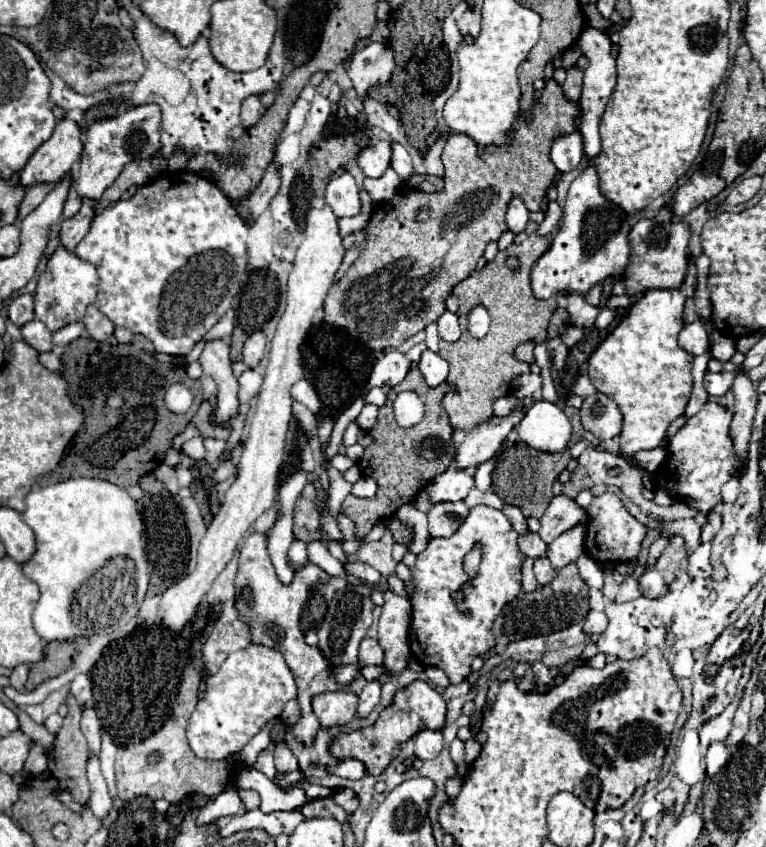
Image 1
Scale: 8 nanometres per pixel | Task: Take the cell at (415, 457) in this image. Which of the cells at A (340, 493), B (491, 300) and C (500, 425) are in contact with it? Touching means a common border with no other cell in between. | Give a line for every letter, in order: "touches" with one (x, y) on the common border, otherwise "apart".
A: touches (342, 504)
B: touches (446, 414)
C: touches (454, 456)

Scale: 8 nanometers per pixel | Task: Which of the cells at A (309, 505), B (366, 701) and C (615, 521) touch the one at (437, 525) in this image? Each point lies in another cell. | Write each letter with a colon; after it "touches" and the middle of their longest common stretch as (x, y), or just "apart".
A: apart
B: apart
C: apart

